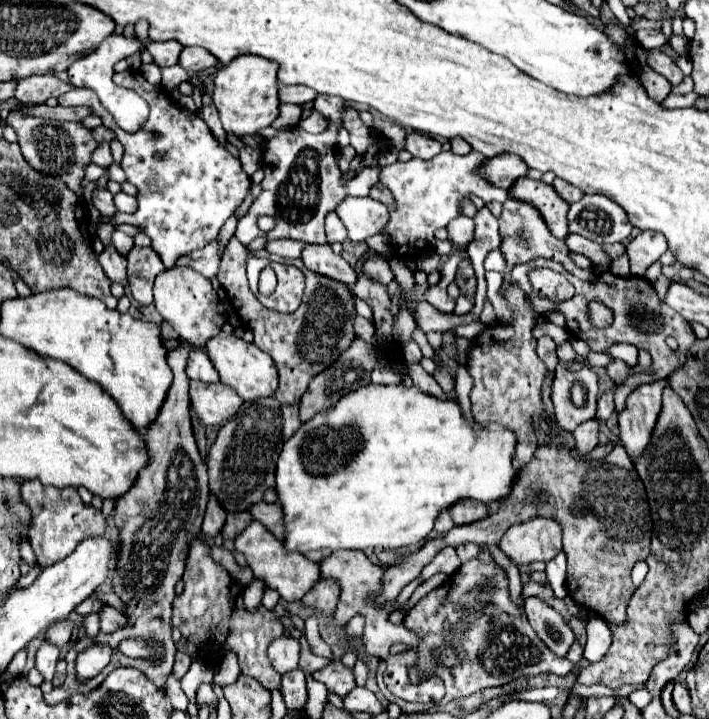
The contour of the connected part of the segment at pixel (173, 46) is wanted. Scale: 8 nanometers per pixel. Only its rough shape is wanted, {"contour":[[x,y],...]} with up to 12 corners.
{"contour":[[175,40],[149,42],[153,62],[161,68],[177,64],[183,50]]}

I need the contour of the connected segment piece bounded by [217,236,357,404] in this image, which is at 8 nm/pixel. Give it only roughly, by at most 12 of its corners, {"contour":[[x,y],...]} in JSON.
{"contour":[[233,236],[217,280],[253,344],[277,366],[281,404],[355,340],[347,284],[274,255],[305,274],[301,306],[261,306]]}

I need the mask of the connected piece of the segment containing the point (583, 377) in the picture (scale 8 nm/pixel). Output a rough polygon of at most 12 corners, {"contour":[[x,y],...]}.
{"contour":[[557,364],[551,392],[557,424],[593,418],[597,376]]}

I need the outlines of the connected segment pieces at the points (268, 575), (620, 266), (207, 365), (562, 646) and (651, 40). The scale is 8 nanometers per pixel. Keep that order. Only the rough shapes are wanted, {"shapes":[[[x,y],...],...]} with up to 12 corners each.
{"shapes":[[[259,522],[235,540],[255,578],[287,602],[319,580],[319,564]],[[623,254],[611,264],[611,274],[631,276],[629,258]],[[205,350],[189,356],[187,376],[201,382],[219,382]],[[541,598],[525,600],[537,636],[565,656],[575,634]],[[635,30],[645,50],[659,50],[667,44],[661,30]]]}

